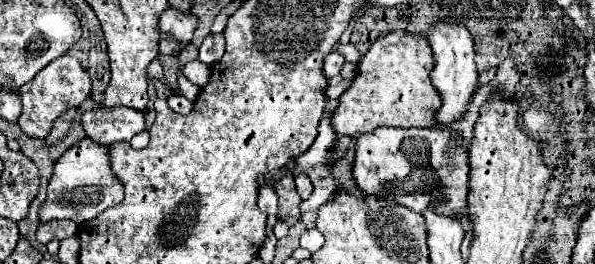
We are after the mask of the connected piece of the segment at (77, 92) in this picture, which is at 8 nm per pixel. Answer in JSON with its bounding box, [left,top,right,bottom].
[16,55,92,139]

